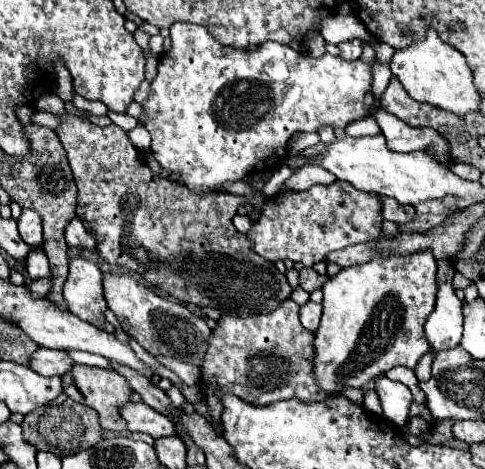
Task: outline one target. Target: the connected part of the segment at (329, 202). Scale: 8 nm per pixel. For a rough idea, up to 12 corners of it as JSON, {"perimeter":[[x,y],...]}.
{"perimeter":[[346,181],[280,191],[248,233],[304,267],[382,235],[382,199]]}

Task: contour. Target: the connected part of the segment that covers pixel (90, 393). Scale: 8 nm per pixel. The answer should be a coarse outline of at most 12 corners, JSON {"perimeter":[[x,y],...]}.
{"perimeter":[[74,365],[62,389],[96,409],[104,429],[126,431],[118,407],[130,385],[114,369]]}

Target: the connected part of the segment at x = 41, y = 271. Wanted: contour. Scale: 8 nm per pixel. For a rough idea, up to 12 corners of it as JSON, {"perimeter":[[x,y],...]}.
{"perimeter":[[30,251],[26,271],[32,279],[50,273],[44,251]]}

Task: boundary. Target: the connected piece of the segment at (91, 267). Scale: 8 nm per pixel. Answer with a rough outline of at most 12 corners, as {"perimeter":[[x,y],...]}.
{"perimeter":[[70,261],[62,295],[74,315],[104,331],[102,273]]}

